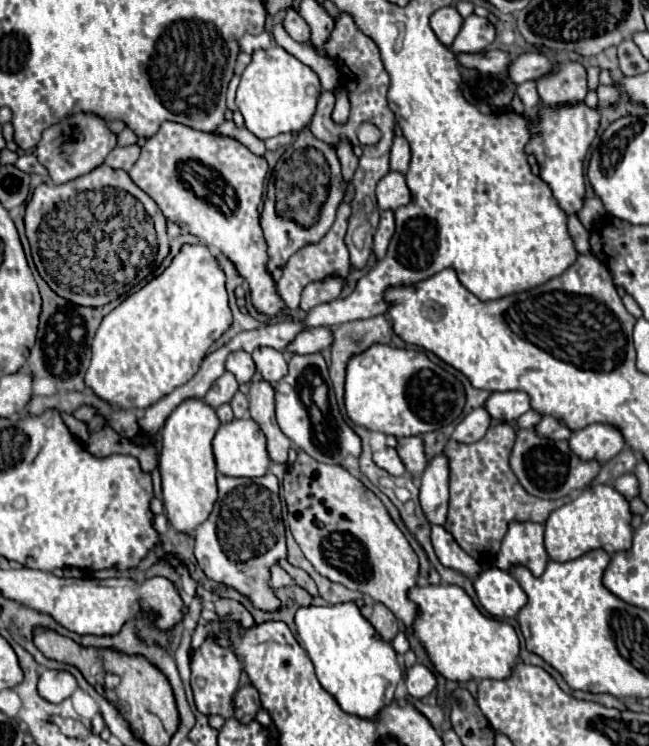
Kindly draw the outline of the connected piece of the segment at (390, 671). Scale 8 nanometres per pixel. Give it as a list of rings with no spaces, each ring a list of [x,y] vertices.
[[[341,603],[341,605],[329,605],[329,607],[301,607],[295,615],[295,623],[297,623],[299,639],[309,659],[315,665],[315,673],[321,687],[335,697],[335,701],[345,713],[361,719],[373,719],[387,705],[395,701],[395,689],[403,679],[401,665],[397,663],[397,653],[391,647],[391,643],[385,643],[383,639],[375,637],[371,623],[359,613],[359,607],[355,603]]]

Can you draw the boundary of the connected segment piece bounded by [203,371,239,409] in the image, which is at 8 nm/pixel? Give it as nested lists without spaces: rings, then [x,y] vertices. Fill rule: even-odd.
[[[225,371],[225,373],[211,385],[211,389],[209,389],[207,395],[203,397],[203,401],[205,401],[209,407],[217,409],[219,405],[231,401],[231,397],[235,395],[237,387],[239,387],[239,385],[237,385],[237,379],[235,379],[229,371]]]

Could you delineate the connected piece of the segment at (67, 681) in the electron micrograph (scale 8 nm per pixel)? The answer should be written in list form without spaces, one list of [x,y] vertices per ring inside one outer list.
[[[47,669],[39,679],[39,695],[51,703],[61,703],[77,689],[77,681],[69,671]]]

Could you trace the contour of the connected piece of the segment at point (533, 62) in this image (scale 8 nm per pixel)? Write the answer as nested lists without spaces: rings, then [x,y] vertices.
[[[521,53],[521,55],[513,57],[507,71],[509,71],[509,79],[519,85],[529,79],[537,81],[541,75],[551,71],[551,65],[553,63],[547,57],[543,57],[541,53]]]

